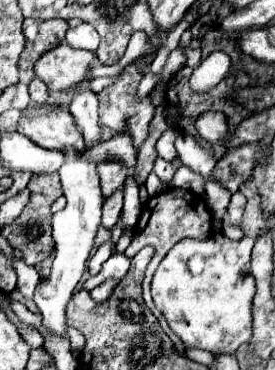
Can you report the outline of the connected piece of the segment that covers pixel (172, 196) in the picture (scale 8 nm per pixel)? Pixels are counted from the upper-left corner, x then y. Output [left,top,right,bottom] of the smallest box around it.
[125,188,213,352]

